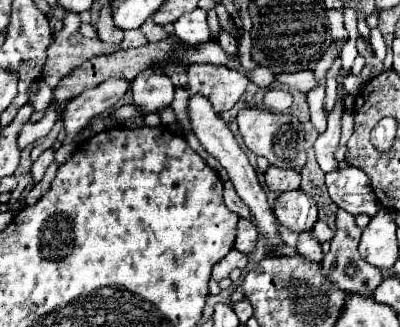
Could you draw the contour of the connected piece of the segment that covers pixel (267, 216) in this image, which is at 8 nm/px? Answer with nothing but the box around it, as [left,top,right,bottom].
[189,95,283,249]

